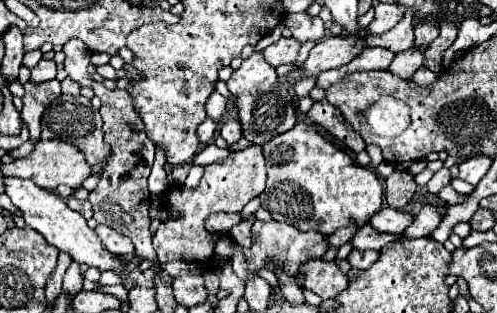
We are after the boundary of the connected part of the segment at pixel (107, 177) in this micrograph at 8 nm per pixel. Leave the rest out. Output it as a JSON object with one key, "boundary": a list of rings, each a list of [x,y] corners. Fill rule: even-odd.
{"boundary":[[[70,40],[64,44],[64,70],[68,72],[68,76],[76,82],[80,82],[82,86],[90,86],[94,90],[94,94],[102,100],[102,132],[104,132],[104,142],[110,146],[110,156],[100,172],[100,180],[98,186],[90,192],[88,200],[92,204],[94,210],[94,220],[98,224],[106,224],[110,228],[114,228],[116,232],[128,236],[134,246],[136,246],[136,254],[140,258],[148,258],[154,262],[154,266],[160,266],[154,246],[152,246],[152,234],[150,234],[150,194],[148,194],[148,176],[150,176],[150,168],[152,168],[152,160],[156,154],[156,146],[146,138],[144,134],[144,124],[140,120],[140,116],[134,110],[132,104],[132,96],[126,90],[108,90],[98,82],[92,82],[88,78],[88,64],[90,64],[90,50],[84,46],[82,40]]]}

